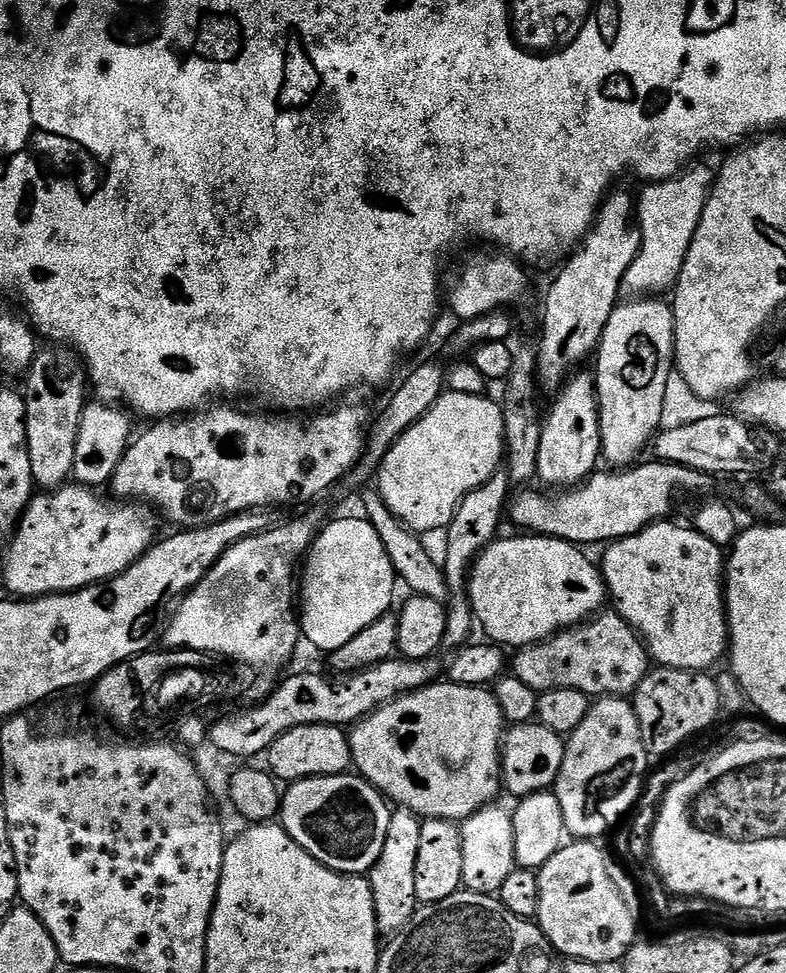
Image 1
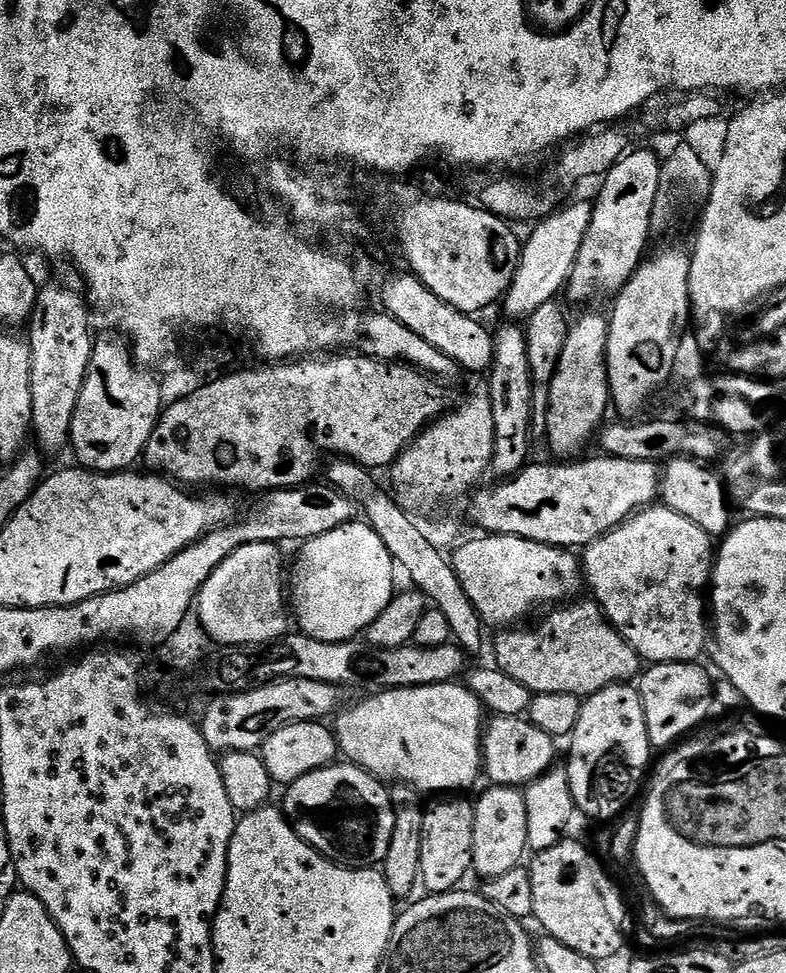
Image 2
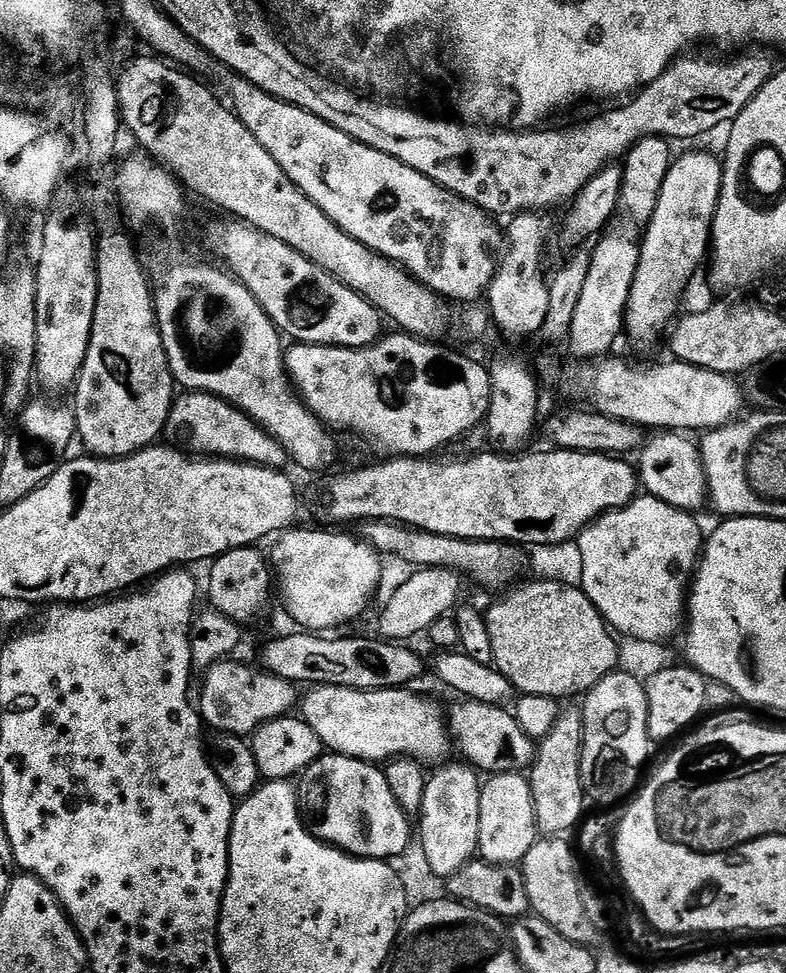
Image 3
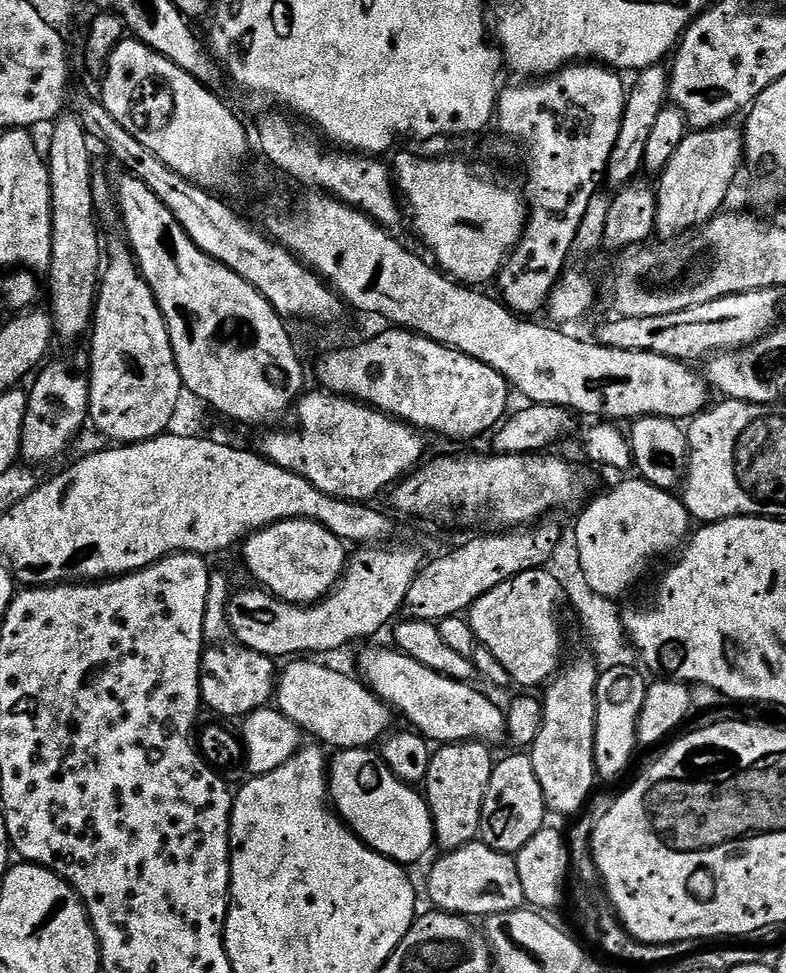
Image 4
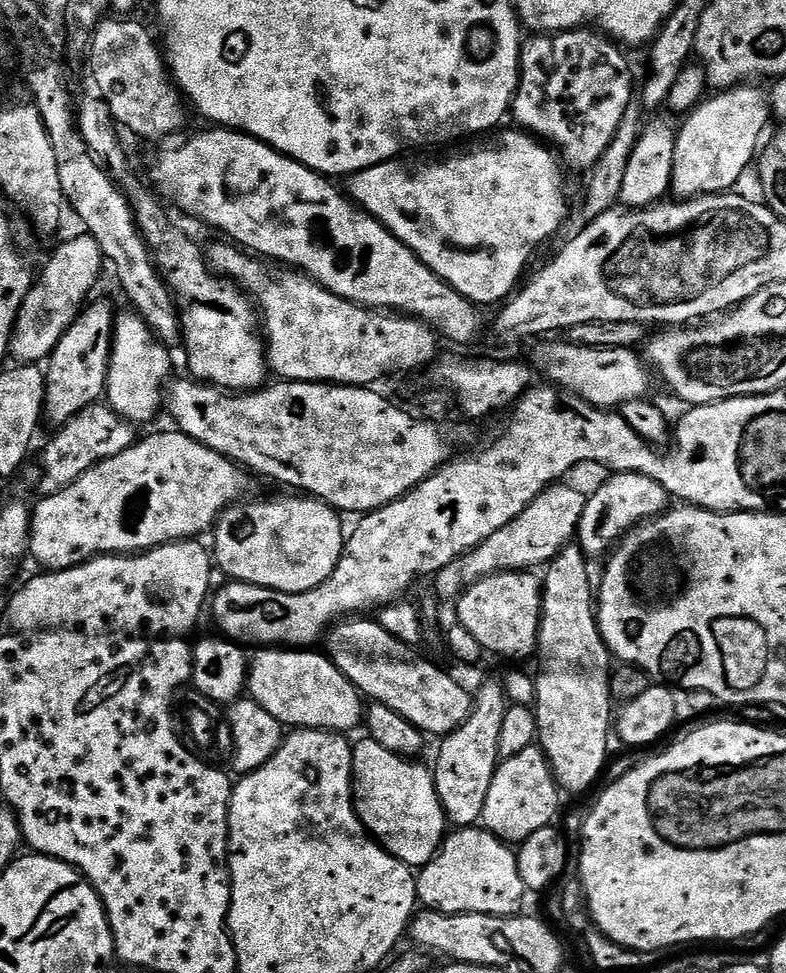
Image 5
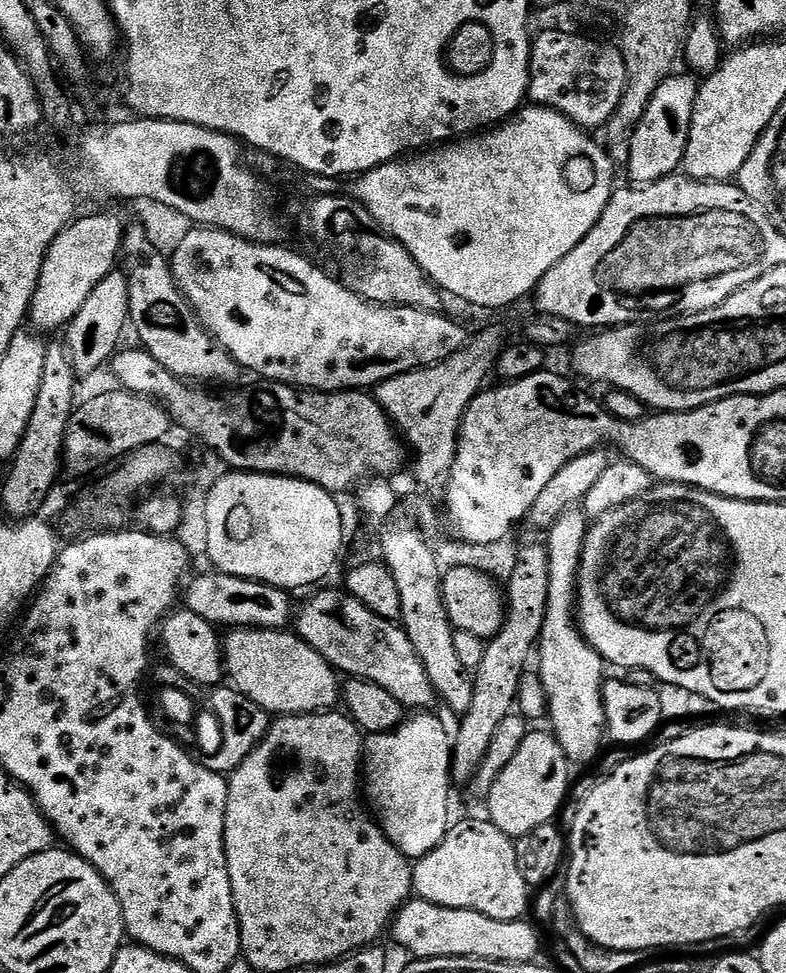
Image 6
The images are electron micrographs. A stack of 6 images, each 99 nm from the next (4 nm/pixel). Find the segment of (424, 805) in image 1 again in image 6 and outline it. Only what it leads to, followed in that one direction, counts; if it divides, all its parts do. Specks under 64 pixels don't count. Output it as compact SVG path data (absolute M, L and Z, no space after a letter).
M238 628L227 633L223 641L224 666L231 687L246 694L269 714L303 716L314 712L326 712L337 707L342 696L342 684L332 665L327 664L305 640L288 630L265 630L263 628Z

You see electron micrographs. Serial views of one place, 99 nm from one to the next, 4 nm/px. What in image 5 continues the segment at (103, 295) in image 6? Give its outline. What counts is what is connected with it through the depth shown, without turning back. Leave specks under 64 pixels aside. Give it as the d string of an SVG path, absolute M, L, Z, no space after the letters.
M93 299L91 303L81 312L80 317L62 334L62 342L54 346L52 355L46 361L44 374L44 411L42 413L45 421L50 420L55 426L63 426L73 420L77 414L86 410L92 404L101 403L108 387L108 362L112 353L112 332L116 328L117 309L112 309L108 300Z

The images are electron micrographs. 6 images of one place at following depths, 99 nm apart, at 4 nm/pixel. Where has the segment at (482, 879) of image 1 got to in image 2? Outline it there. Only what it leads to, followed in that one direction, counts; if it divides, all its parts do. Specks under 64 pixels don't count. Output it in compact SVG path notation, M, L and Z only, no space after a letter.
M489 787L489 792L475 801L474 842L472 843L472 872L480 878L506 874L506 870L521 867L524 852L529 851L527 840L526 802L520 788Z

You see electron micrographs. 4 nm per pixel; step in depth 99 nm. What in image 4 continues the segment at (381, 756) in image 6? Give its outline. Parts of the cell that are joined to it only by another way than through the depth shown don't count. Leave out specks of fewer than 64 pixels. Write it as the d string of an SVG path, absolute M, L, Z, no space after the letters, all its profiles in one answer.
M368 748L337 751L328 766L326 791L336 815L367 848L373 848L387 860L409 866L418 863L434 848L432 815L427 799L413 785L396 777L375 751Z

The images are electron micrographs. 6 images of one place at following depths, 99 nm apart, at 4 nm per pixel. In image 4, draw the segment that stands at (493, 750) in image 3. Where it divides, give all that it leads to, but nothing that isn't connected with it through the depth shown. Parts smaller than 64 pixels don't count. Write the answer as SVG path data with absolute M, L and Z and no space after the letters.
M387 647L368 648L361 654L359 679L393 713L400 715L401 712L425 740L440 746L461 744L463 740L478 740L496 746L500 739L505 739L508 731L504 721L505 709L501 705L499 708L486 693L471 688L471 683L451 680L422 666L422 662L414 662L414 658L397 652L395 647Z

